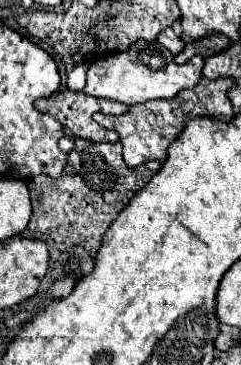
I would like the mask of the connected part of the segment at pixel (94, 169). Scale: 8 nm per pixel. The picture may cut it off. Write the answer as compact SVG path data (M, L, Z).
M74 140L74 148L68 152L68 162L60 178L48 178L40 174L28 180L32 198L32 218L28 228L48 234L58 250L68 250L72 244L82 244L90 254L96 254L102 246L104 232L112 226L122 208L132 196L142 190L148 180L162 168L152 160L136 168L126 166L122 160L122 144L98 144L90 140Z

